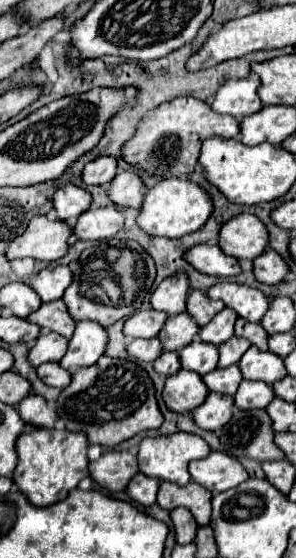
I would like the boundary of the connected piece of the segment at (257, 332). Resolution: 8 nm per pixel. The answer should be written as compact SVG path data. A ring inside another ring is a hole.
M237 319L237 323L235 323L235 335L237 337L245 337L253 345L257 345L261 351L267 351L269 333L263 331L261 323L247 323L245 319Z

